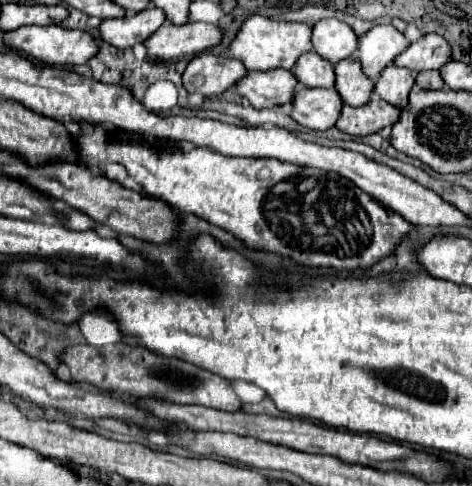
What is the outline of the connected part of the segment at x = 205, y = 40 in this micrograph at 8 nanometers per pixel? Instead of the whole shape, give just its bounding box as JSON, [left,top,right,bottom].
[147,22,223,60]

